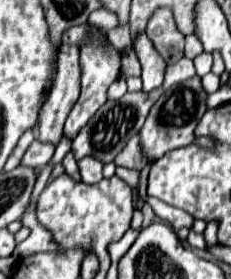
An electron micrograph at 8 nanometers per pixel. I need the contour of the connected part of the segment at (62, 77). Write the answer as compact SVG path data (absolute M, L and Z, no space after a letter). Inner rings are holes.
M64 44L58 58L56 80L38 120L38 138L52 144L60 142L64 120L80 96L80 48Z

